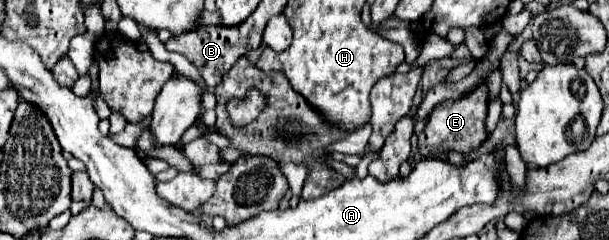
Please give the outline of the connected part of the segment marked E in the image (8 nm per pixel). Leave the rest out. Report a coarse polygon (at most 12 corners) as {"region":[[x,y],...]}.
{"region":[[479,83],[435,105],[423,157],[467,153],[487,139],[489,89]]}

